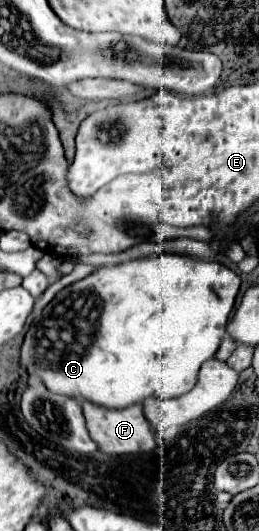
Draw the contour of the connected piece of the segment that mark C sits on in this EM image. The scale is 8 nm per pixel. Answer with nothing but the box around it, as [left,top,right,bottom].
[21,255,241,409]

